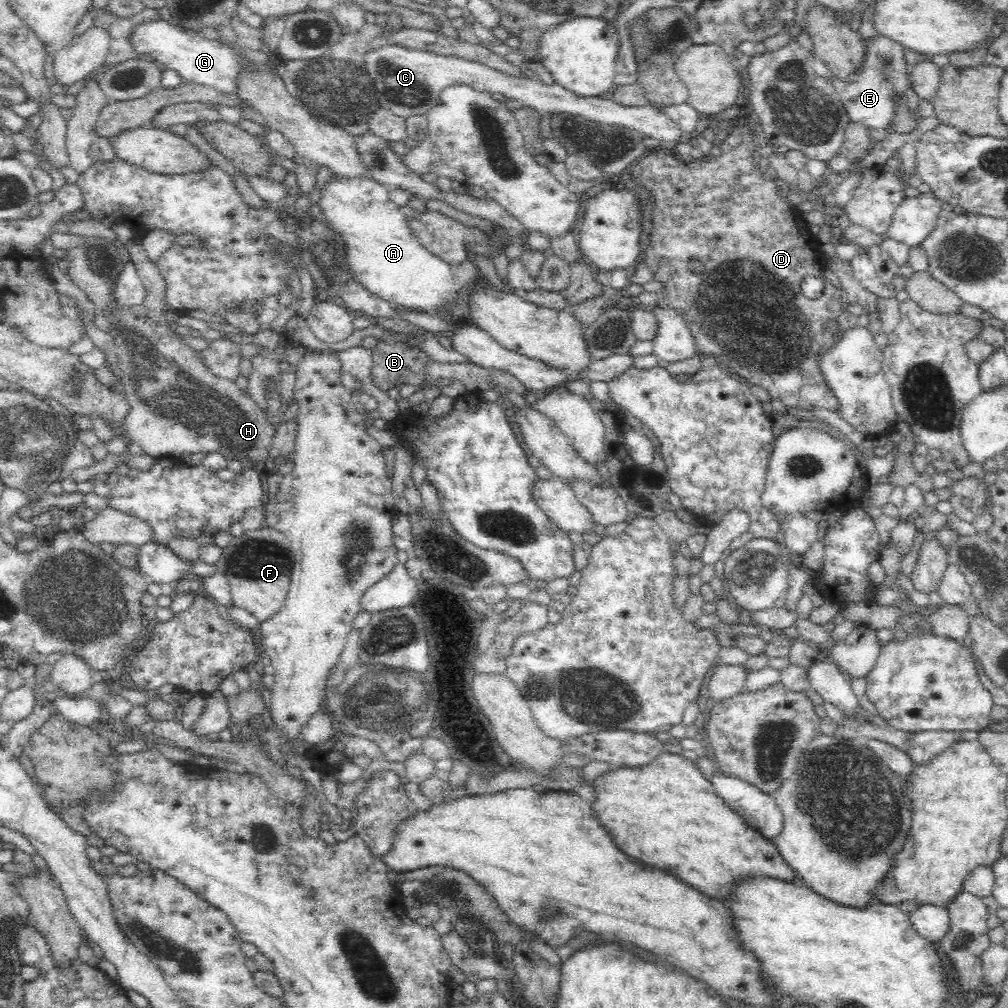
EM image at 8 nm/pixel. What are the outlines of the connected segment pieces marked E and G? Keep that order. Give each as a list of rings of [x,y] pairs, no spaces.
[[[878,35],[876,40],[865,42],[868,47],[866,60],[864,60],[864,72],[856,82],[842,83],[838,79],[832,80],[832,86],[840,97],[846,109],[849,120],[855,123],[862,123],[866,127],[884,129],[886,132],[889,118],[893,113],[893,102],[891,98],[896,94],[904,95],[912,82],[910,78],[910,65],[904,59],[904,47],[897,42]]]
[[[166,15],[133,26],[127,34],[127,41],[136,54],[154,58],[165,69],[176,70],[185,83],[210,86],[220,93],[230,95],[236,92],[236,75],[239,68],[231,46],[207,39],[196,30],[177,27]]]

